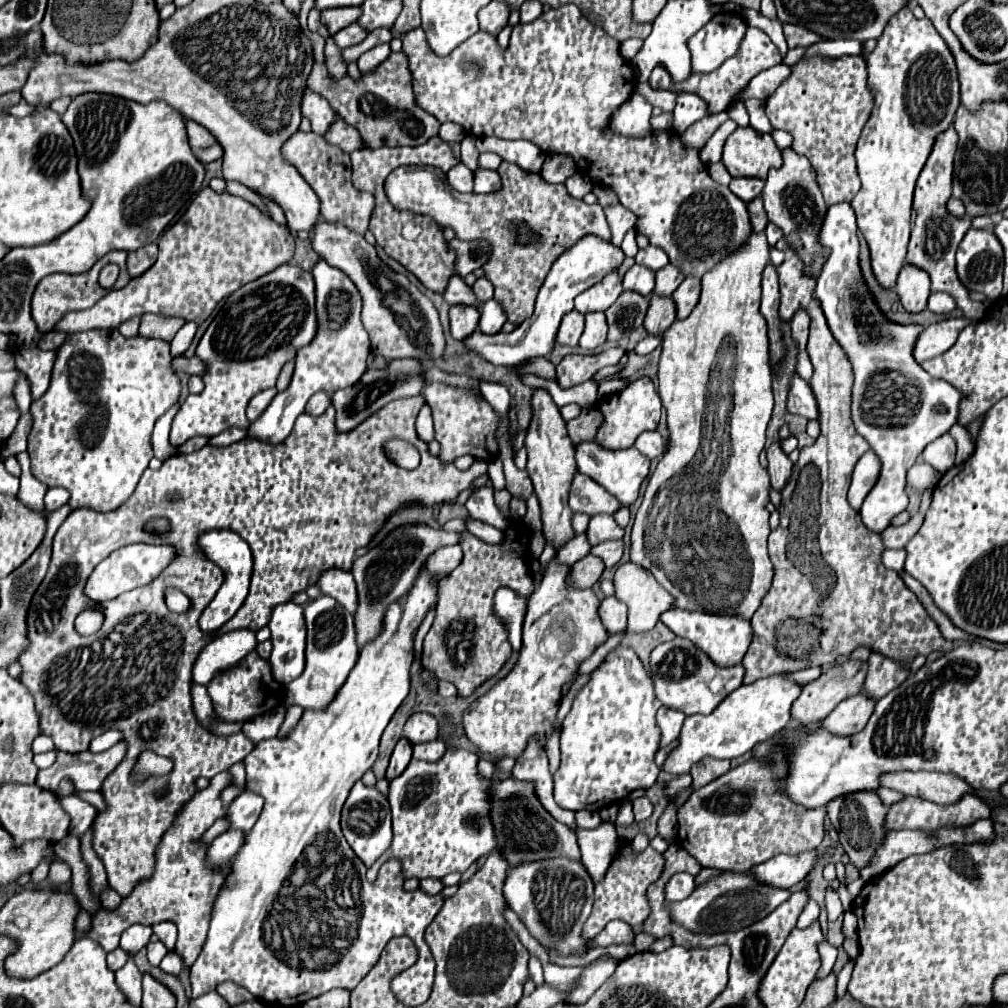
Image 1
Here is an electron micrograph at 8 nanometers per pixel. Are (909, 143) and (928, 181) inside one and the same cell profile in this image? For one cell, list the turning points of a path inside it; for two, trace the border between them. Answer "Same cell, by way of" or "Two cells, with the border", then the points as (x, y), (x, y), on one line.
Two cells, with the border (913, 210), (915, 186), (930, 153), (933, 151), (937, 136), (953, 126)

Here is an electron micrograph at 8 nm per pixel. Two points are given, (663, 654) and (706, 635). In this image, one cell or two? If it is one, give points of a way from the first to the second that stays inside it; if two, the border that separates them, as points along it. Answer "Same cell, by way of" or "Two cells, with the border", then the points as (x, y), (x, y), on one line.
Two cells, with the border (677, 636), (689, 639), (696, 647), (705, 651), (710, 656), (710, 659), (720, 667), (733, 667), (734, 665), (741, 664)

